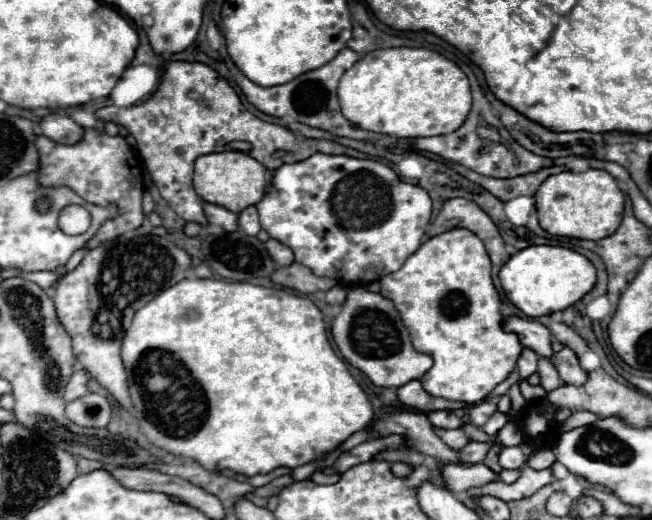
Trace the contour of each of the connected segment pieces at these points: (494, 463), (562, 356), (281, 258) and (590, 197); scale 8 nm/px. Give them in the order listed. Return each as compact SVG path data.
M494 445L490 451L488 451L488 455L486 455L486 459L482 461L486 467L490 467L494 473L500 473L502 471L502 467L500 467L500 463L498 463L498 451L500 451L500 445Z
M562 347L562 351L550 357L550 363L556 367L560 379L570 385L586 383L586 371L580 367L576 353L570 347Z
M268 239L268 241L266 241L266 249L270 251L270 255L274 255L274 261L276 261L278 265L294 263L294 253L290 251L290 247L278 243L276 239Z
M588 169L584 173L562 171L552 175L542 183L534 197L540 227L550 235L598 241L606 235L612 235L622 221L624 195L616 185L616 179L600 169Z

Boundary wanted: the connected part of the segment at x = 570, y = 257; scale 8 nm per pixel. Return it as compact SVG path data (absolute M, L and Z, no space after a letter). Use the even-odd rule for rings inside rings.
M530 245L514 253L500 269L500 285L512 305L528 317L542 317L580 301L596 285L596 267L578 251L552 245Z

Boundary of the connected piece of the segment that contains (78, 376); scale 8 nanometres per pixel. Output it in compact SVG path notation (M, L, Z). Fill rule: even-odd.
M78 369L72 375L72 379L68 381L68 385L66 385L64 399L66 399L66 403L70 403L70 401L74 401L74 399L78 399L78 397L82 397L86 393L88 393L88 377L86 377L86 371L84 369Z

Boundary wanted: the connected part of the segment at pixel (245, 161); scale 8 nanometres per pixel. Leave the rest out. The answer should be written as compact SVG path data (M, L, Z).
M224 151L224 153L208 153L196 159L194 169L194 189L196 193L208 201L222 205L234 213L246 209L248 205L256 205L266 191L266 169L246 153L240 151Z

